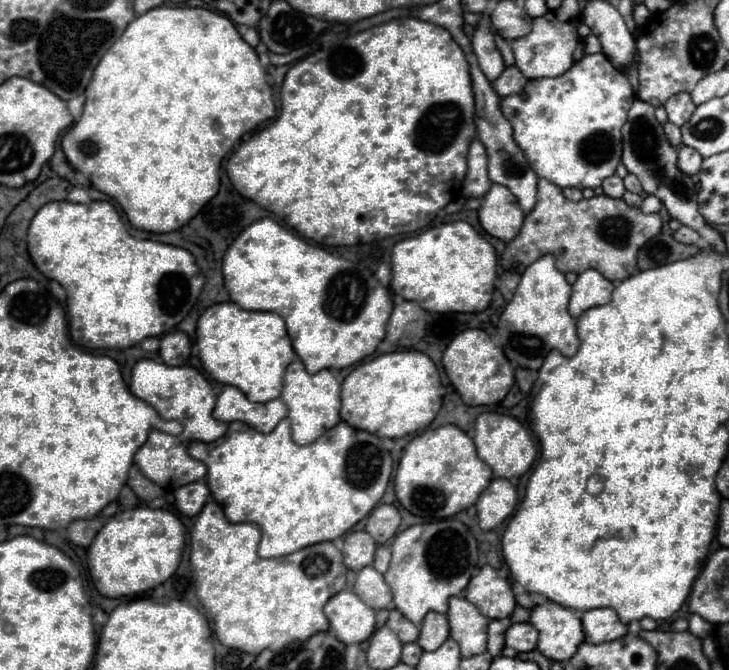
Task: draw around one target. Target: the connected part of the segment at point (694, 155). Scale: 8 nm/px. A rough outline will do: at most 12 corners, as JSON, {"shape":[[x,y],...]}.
{"shape":[[689,146],[679,148],[679,168],[697,174],[701,154]]}

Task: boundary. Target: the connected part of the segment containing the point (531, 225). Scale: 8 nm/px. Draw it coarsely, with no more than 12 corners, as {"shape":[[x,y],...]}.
{"shape":[[539,178],[501,264],[553,254],[561,272],[619,282],[659,232],[605,194],[571,202]]}

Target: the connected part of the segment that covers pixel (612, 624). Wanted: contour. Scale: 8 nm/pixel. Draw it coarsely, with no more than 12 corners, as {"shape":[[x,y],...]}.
{"shape":[[611,608],[581,616],[585,642],[601,644],[627,634]]}

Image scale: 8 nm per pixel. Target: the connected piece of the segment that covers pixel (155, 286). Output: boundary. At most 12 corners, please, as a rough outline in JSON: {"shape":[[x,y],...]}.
{"shape":[[107,200],[45,204],[26,242],[87,350],[163,336],[205,284]]}

